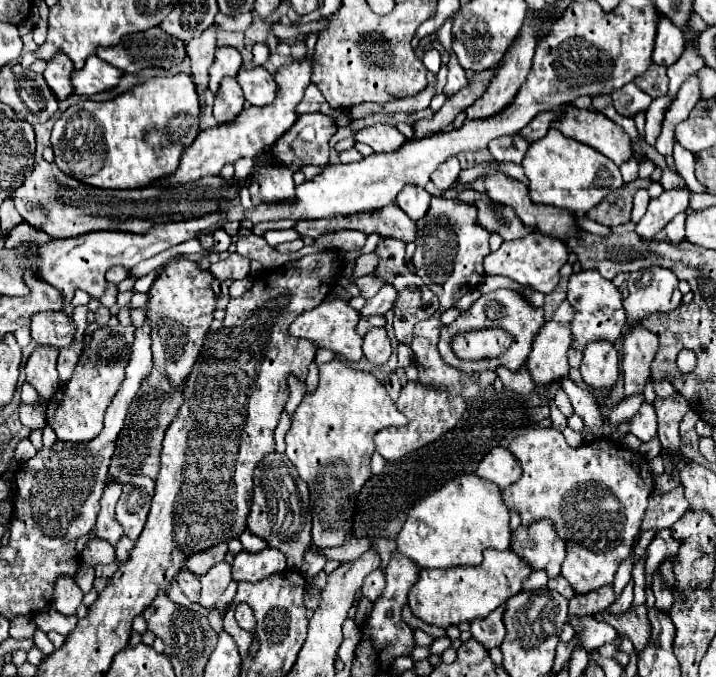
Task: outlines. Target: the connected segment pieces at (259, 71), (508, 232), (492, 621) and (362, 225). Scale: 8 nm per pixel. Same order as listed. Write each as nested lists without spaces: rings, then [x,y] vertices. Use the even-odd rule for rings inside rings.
[[[262,66],[252,70],[240,70],[236,80],[244,90],[244,98],[254,106],[270,104],[278,90],[278,84],[274,84],[274,76]]]
[[[482,200],[474,202],[478,206],[478,222],[484,224],[484,228],[488,228],[490,232],[498,232],[504,240],[514,240],[514,238],[522,238],[526,234],[532,232],[532,228],[526,228],[518,216],[514,214],[512,208],[506,208],[498,202],[486,204]]]
[[[506,604],[498,606],[498,610],[490,612],[490,616],[486,616],[482,620],[472,620],[470,622],[472,638],[476,638],[488,650],[494,648],[494,646],[500,646],[502,640],[504,640],[504,636],[506,636],[506,628],[504,628],[504,622],[502,622],[504,608],[506,608]]]
[[[396,204],[352,214],[352,216],[338,216],[330,220],[304,220],[304,222],[298,222],[294,230],[302,238],[306,236],[316,238],[324,232],[334,232],[334,230],[360,230],[364,234],[378,232],[382,236],[400,238],[404,242],[414,240],[414,222]]]

